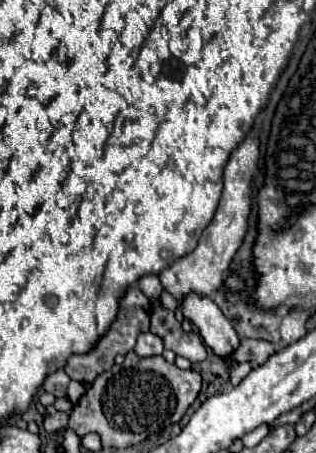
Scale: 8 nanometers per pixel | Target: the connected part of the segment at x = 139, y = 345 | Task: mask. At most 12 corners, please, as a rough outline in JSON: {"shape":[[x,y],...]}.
{"shape":[[144,332],[134,352],[138,356],[162,354],[162,340]]}

